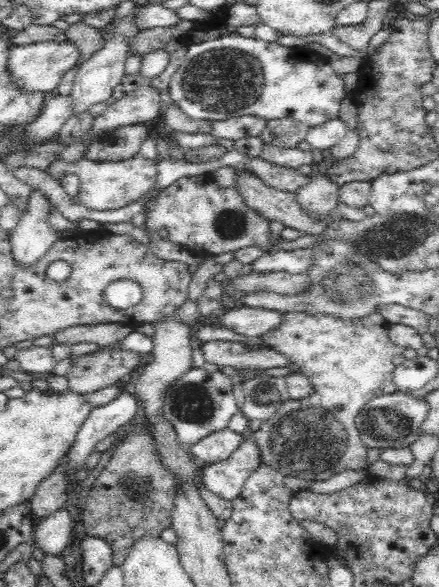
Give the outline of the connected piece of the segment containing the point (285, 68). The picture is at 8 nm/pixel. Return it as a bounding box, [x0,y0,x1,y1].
[169,33,347,127]

